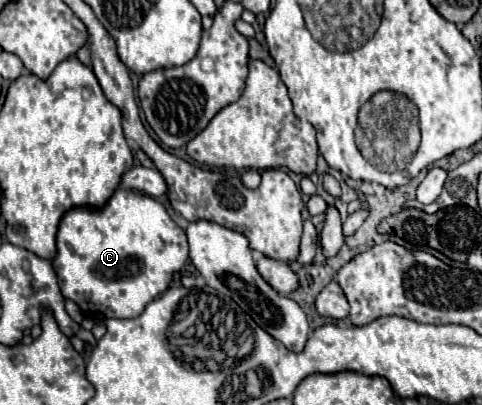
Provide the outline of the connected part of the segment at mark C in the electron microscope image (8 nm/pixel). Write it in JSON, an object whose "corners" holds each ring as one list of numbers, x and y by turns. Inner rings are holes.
{"corners":[[116,188,112,198,102,208,74,206,62,216,56,234,56,256,52,266,58,274,62,294,74,300,84,314,92,316,100,312,112,318,138,318,148,302,170,288,172,274,180,272,186,260,186,232,170,218,166,208,146,194]]}

